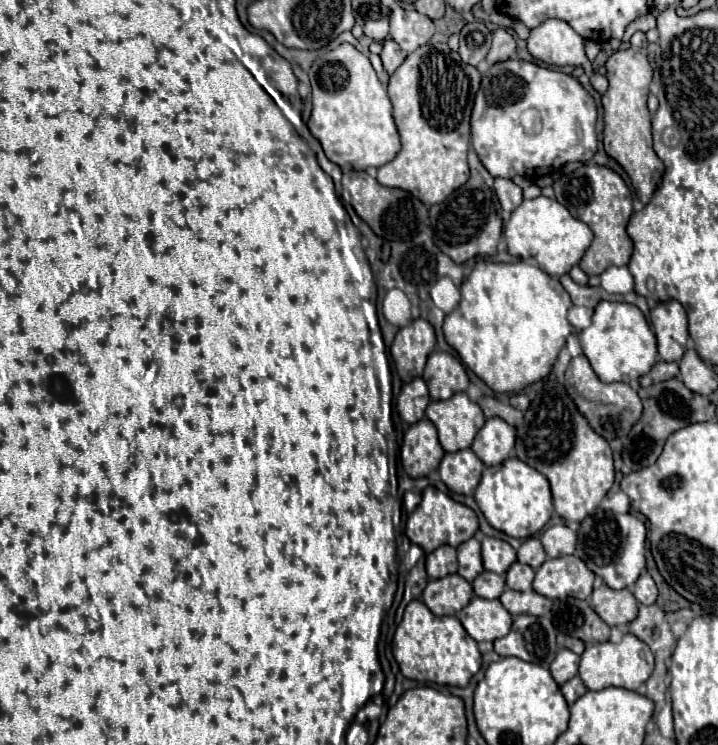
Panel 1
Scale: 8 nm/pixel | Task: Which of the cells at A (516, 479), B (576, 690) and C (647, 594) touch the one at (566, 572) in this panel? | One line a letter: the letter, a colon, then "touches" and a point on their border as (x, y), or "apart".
A: apart
B: apart
C: apart

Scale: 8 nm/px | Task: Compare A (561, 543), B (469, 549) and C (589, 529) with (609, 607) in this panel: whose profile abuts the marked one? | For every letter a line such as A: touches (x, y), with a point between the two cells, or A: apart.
A: apart
B: apart
C: touches (612, 587)

